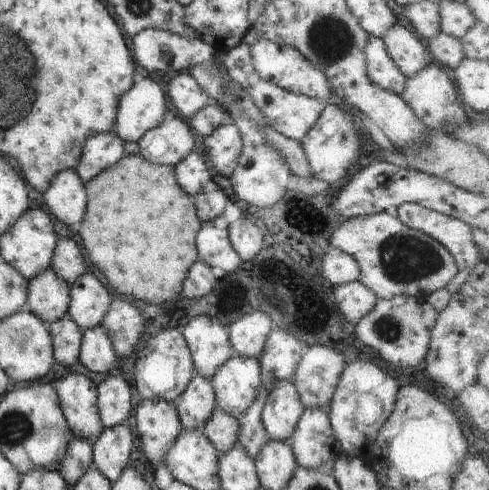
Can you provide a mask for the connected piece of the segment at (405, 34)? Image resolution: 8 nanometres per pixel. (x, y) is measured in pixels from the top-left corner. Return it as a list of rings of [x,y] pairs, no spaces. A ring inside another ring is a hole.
[[[398,20],[382,40],[394,64],[406,78],[427,67],[426,61],[430,59],[429,49],[413,32],[399,25]]]

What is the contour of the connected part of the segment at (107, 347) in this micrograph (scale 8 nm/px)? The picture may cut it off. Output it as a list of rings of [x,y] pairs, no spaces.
[[[103,326],[82,331],[82,334],[79,362],[92,372],[110,374],[116,366],[117,354]]]

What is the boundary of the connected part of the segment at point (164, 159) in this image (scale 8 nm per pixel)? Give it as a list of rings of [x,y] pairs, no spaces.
[[[166,111],[165,119],[139,140],[139,154],[148,162],[175,167],[194,150],[196,140],[188,124]]]

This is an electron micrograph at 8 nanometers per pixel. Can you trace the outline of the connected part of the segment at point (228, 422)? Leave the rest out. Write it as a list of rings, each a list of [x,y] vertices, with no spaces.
[[[216,405],[202,433],[214,445],[218,453],[225,453],[239,442],[238,431],[237,419],[226,414],[226,411]]]

